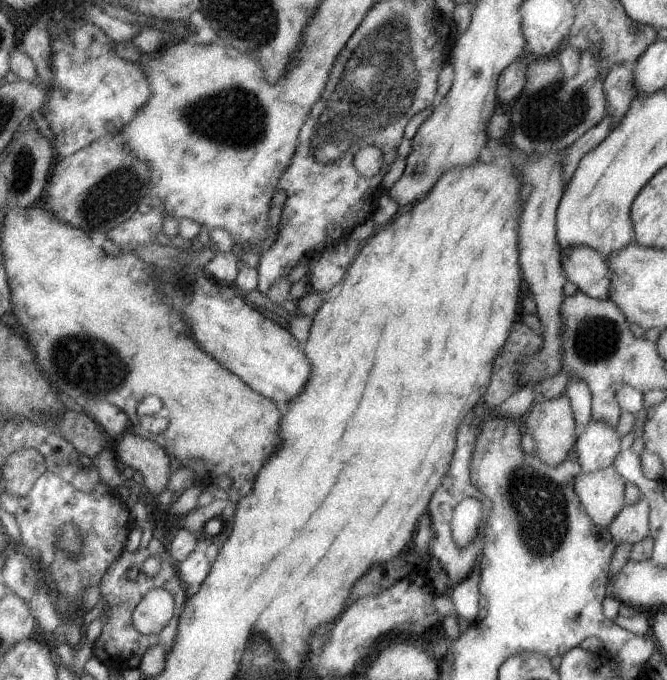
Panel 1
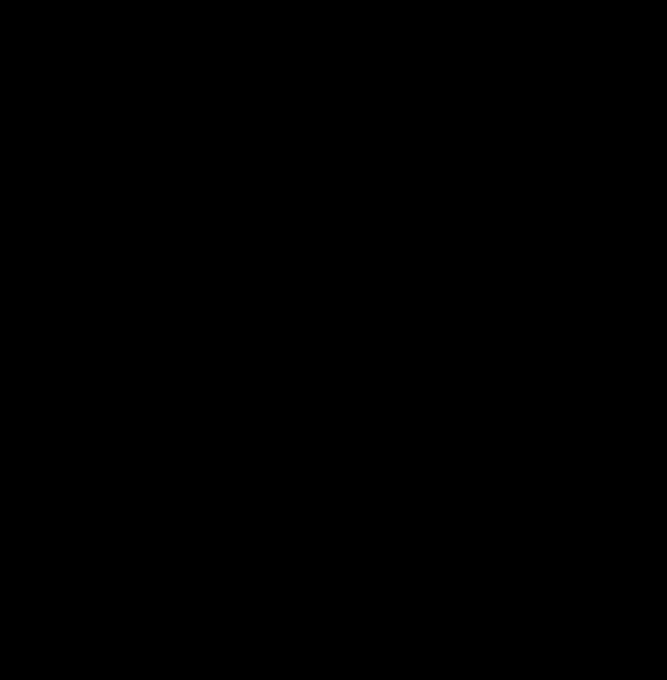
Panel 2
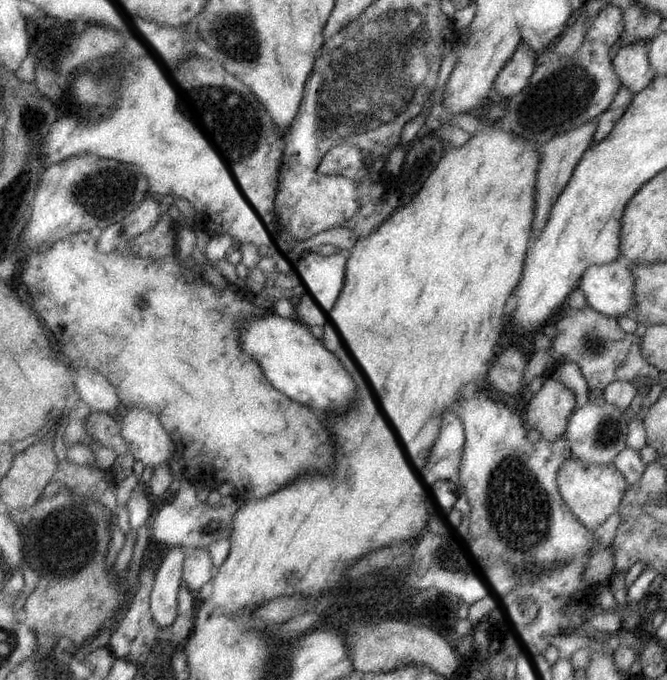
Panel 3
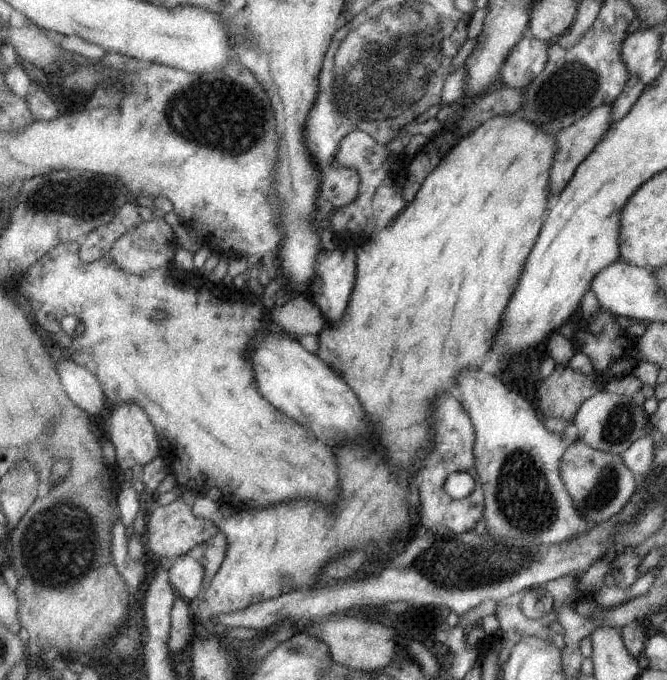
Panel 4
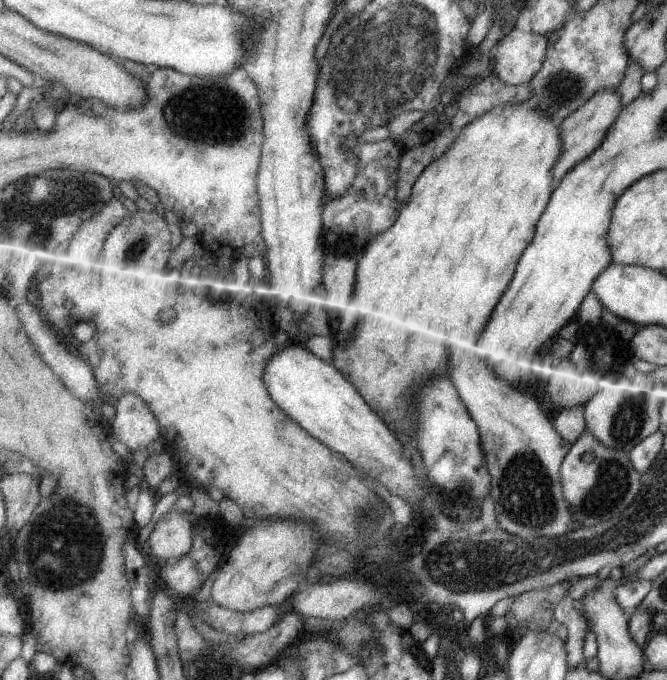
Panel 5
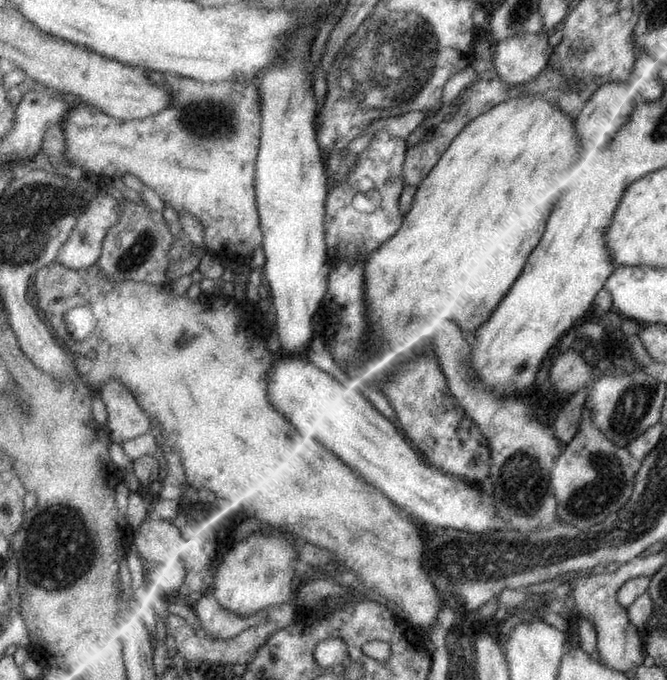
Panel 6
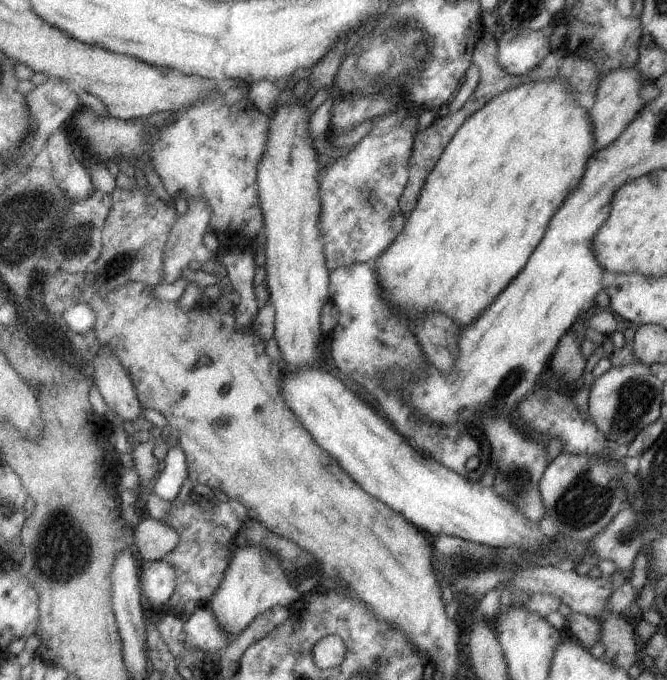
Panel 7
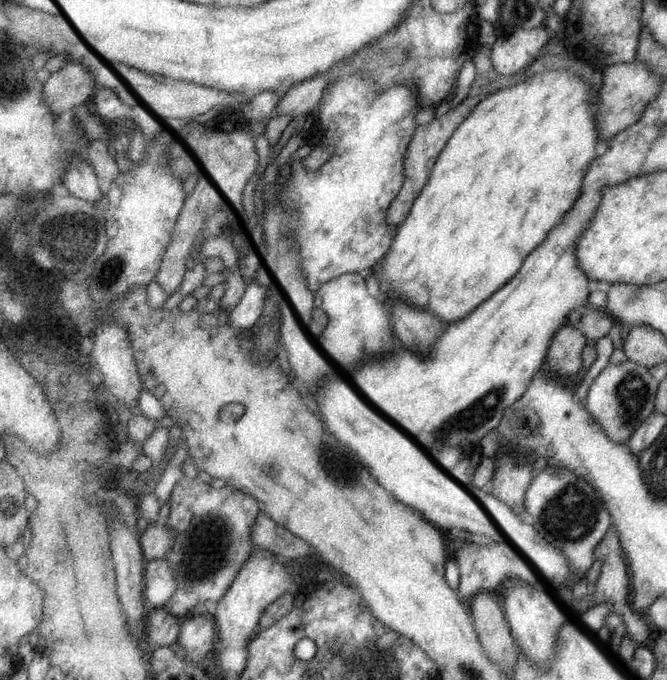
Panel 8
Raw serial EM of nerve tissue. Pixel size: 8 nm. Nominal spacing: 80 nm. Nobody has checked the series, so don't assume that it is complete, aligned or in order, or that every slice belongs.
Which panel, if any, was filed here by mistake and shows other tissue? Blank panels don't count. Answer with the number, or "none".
none

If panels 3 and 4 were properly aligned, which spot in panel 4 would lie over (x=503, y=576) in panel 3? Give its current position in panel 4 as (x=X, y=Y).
(x=516, y=568)

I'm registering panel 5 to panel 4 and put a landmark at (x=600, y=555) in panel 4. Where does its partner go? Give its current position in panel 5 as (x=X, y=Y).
(x=605, y=556)

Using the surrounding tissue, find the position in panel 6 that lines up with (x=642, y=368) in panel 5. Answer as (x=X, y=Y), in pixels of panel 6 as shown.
(x=650, y=366)

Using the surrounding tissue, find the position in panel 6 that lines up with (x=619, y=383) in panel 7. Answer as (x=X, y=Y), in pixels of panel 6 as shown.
(x=622, y=380)

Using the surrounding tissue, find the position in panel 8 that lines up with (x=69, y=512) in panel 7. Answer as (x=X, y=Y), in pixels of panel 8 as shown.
(x=75, y=507)

